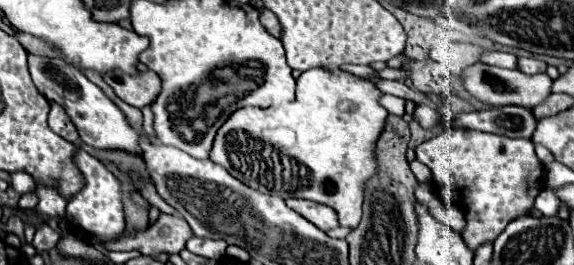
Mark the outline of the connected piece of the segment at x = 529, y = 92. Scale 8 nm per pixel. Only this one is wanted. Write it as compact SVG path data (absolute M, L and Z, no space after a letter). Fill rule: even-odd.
M477 61L477 63L463 69L461 83L475 99L479 99L485 105L491 105L491 107L519 105L519 107L533 109L533 107L541 105L543 101L547 101L547 97L551 95L553 79L547 73L527 75L527 73L517 71L517 69L499 69L499 67L491 67L491 65L485 65L485 63Z

